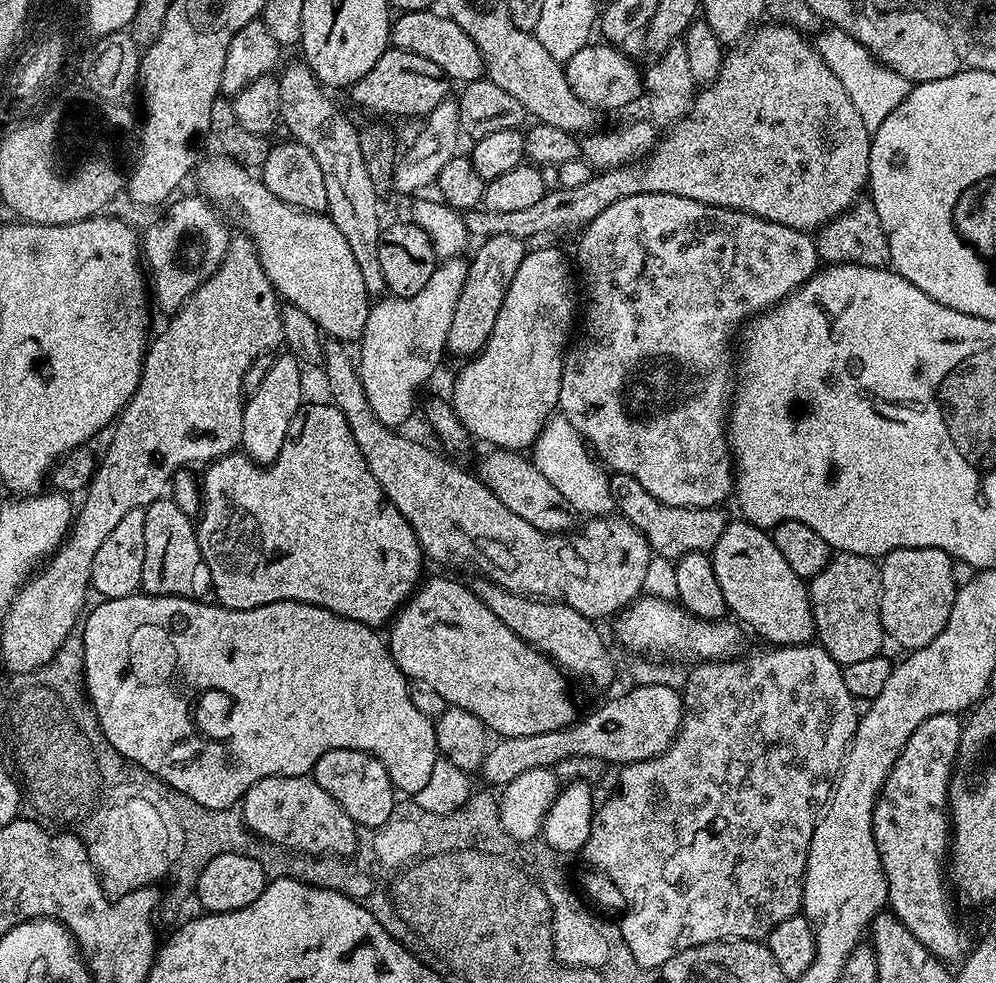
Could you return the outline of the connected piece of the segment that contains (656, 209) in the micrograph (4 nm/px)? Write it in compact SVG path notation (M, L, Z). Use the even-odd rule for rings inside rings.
M661 192L634 194L606 206L598 218L583 226L579 235L580 245L576 248L574 264L582 281L583 295L584 292L588 295L588 301L582 304L584 325L581 328L579 325L578 335L564 357L559 411L612 472L630 474L641 486L650 490L658 502L683 508L714 508L723 505L723 500L727 496L729 499L734 492L734 461L732 449L728 446L726 427L726 413L734 395L734 372L728 369L728 343L732 340L732 328L739 329L746 318L775 308L784 297L802 287L818 271L821 258L816 252L815 239L808 232L799 232L797 228L763 220L749 212L710 206L706 202L694 202L694 198Z

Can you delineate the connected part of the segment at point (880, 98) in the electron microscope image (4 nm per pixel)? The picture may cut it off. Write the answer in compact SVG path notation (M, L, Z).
M825 27L815 37L814 43L818 54L822 54L822 62L826 62L826 66L840 76L842 86L846 86L850 102L854 102L858 114L862 114L862 122L866 122L869 134L876 132L878 126L886 122L886 117L893 110L898 110L898 106L902 106L902 102L911 94L914 87L912 81L881 64L871 56L870 50L866 50L866 46L862 46L862 42L850 38L850 34L840 28Z

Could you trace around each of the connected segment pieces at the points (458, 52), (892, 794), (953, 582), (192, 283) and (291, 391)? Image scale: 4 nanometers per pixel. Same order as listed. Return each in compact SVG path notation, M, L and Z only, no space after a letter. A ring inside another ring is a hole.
M401 11L397 15L400 17L392 20L391 47L422 54L422 58L434 62L434 66L438 66L438 70L442 70L449 81L467 82L481 79L484 76L484 63L478 46L474 44L474 38L470 38L470 34L466 34L466 30L462 30L462 26L458 26L458 22L454 22L447 14L441 14L439 11L416 11Z
M950 712L946 714L934 714L934 718L926 718L926 722L922 722L922 726L918 726L918 730L914 730L914 734L906 742L906 746L902 750L898 762L890 770L890 774L884 783L884 789L881 790L880 797L876 800L874 814L872 815L872 821L874 822L874 842L878 846L882 870L886 874L886 882L888 883L887 907L890 909L892 915L900 919L902 926L906 926L906 930L910 930L910 934L914 934L914 938L918 938L918 942L922 942L922 946L926 946L926 950L930 950L930 954L934 954L938 959L945 962L953 962L952 960L956 960L955 962L963 961L974 944L974 940L968 937L967 930L956 921L956 916L952 913L954 904L950 899L949 885L946 883L946 857L950 852L950 817L946 811L948 807L948 783L952 781L952 770L956 766L956 755L960 749L961 727L961 717Z
M899 548L893 552L888 552L882 557L880 564L880 617L884 627L884 635L889 641L901 644L904 650L921 648L938 634L946 626L946 618L950 618L950 610L954 606L958 579L952 573L954 561L951 556L947 556L942 550L937 548Z
M195 195L173 199L160 220L142 232L142 260L150 277L150 292L165 314L183 306L190 294L216 273L228 249L230 231L224 225L225 217L203 195Z
M283 354L268 368L268 373L260 380L256 389L251 389L244 406L242 418L242 438L240 448L257 466L273 464L288 441L290 429L293 427L296 411L300 408L304 388L300 385L301 365L295 356Z

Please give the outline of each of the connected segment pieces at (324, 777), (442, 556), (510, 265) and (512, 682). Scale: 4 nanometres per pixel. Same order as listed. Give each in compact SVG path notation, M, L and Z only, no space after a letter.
M349 748L330 750L318 758L314 778L318 786L322 786L322 790L326 790L326 794L330 794L330 798L334 798L361 829L379 830L393 819L392 807L398 799L397 793L392 787L390 774L386 774L386 766L382 766L382 762L370 753Z
M332 338L324 345L324 362L322 371L324 371L324 380L328 383L328 392L331 403L339 408L340 413L346 418L346 422L350 426L350 434L354 434L354 442L358 446L358 450L362 450L362 454L366 458L366 466L370 466L370 474L374 474L374 478L378 482L378 486L382 486L382 490L386 494L386 498L398 510L398 514L402 514L402 518L406 518L406 522L410 522L410 526L414 530L414 534L420 543L420 549L424 551L425 557L429 561L437 560L440 564L469 564L483 579L492 581L493 584L502 586L506 590L510 590L519 596L535 596L546 600L555 600L558 604L566 606L574 606L574 610L578 610L578 614L582 614L586 618L590 618L593 622L600 622L603 616L609 618L615 617L624 611L633 600L637 599L644 592L644 583L646 582L646 566L650 566L653 558L652 547L648 544L646 537L635 528L629 520L625 520L619 514L600 514L595 518L587 521L588 525L581 530L577 536L573 534L557 534L554 532L543 532L534 526L530 526L530 522L526 522L526 518L518 518L518 514L514 514L514 510L502 506L502 502L498 502L498 498L494 498L494 494L489 488L480 481L479 475L463 472L459 463L453 462L448 456L441 454L435 448L427 448L424 444L419 444L416 440L411 440L408 436L399 436L399 431L387 428L382 422L378 422L378 418L374 414L374 410L370 410L370 402L364 393L364 387L360 381L357 361L347 352L345 345L341 341Z
M510 234L489 236L481 239L479 244L480 249L470 256L468 277L462 286L458 306L454 306L454 314L450 318L447 351L463 358L477 355L490 338L494 321L498 319L498 310L502 310L502 298L506 298L506 290L526 251L525 241Z
M436 576L433 580L425 579L423 583L417 587L414 595L409 599L408 603L396 613L391 621L390 627L386 632L386 647L392 653L394 662L400 667L401 672L405 676L416 680L420 684L425 684L432 692L437 692L445 701L445 705L453 708L461 708L469 711L470 714L476 715L485 725L488 730L497 737L503 738L506 736L525 736L526 734L542 734L550 730L558 730L565 728L566 725L577 719L578 712L572 705L572 696L568 693L568 684L565 673L553 662L549 660L543 652L532 648L522 638L518 638L518 634L514 634L514 630L510 630L510 626L506 626L506 622L502 622L502 618L498 618L498 614L494 614L494 610L490 610L490 606L486 606L472 592L471 587L467 583L459 584L456 580L451 580L448 576Z

